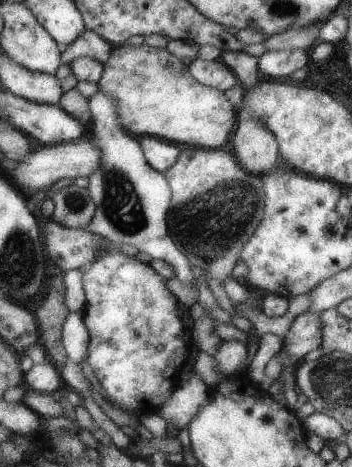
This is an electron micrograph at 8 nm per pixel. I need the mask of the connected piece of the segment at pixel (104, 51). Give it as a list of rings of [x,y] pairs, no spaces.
[[[85,29],[71,44],[60,52],[60,64],[68,64],[79,57],[90,58],[102,65],[109,58],[113,45],[93,31]]]

